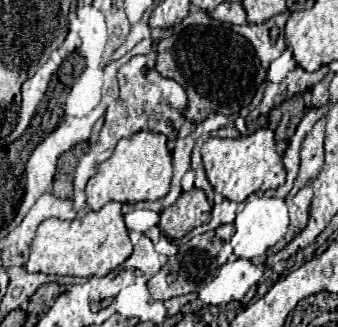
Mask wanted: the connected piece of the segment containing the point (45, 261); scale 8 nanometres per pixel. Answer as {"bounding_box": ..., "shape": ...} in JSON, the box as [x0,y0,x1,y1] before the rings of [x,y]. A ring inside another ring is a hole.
{"bounding_box":[26,202,132,276],"shape":[[[108,202],[102,210],[94,212],[88,210],[82,218],[58,220],[48,218],[44,220],[38,230],[36,238],[30,246],[30,256],[26,262],[28,272],[42,272],[42,274],[56,274],[56,276],[106,276],[114,268],[118,268],[130,254],[132,242],[128,238],[128,228],[124,224],[124,214],[118,202]]]}

